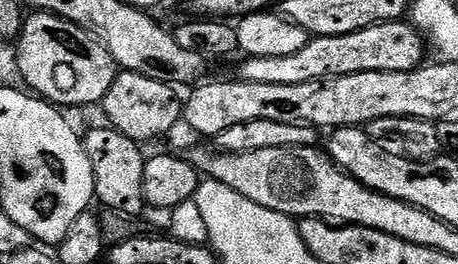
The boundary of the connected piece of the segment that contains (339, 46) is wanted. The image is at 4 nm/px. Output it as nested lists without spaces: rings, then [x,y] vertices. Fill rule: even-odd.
[[[402,19],[367,27],[351,35],[315,37],[309,40],[303,51],[295,51],[295,55],[283,55],[279,59],[245,57],[236,76],[251,83],[291,87],[295,83],[311,83],[363,71],[411,71],[426,60],[425,49],[427,50],[427,41],[420,30],[414,28],[408,20]]]

